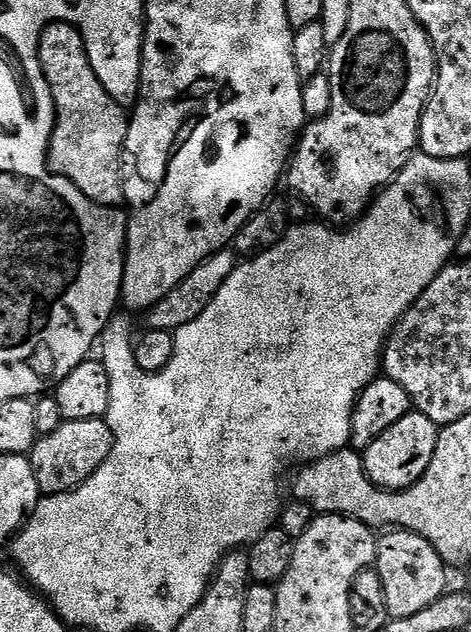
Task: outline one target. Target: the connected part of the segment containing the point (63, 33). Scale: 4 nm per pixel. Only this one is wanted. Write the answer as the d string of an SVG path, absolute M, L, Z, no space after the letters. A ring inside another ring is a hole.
M54 21L47 25L39 37L39 73L47 80L49 99L55 104L55 130L47 147L47 168L56 177L72 185L74 192L88 197L98 205L122 206L123 173L119 170L119 160L124 160L127 144L128 114L107 94L105 86L99 82L100 74L91 66L91 60L83 46L83 36L74 25Z

